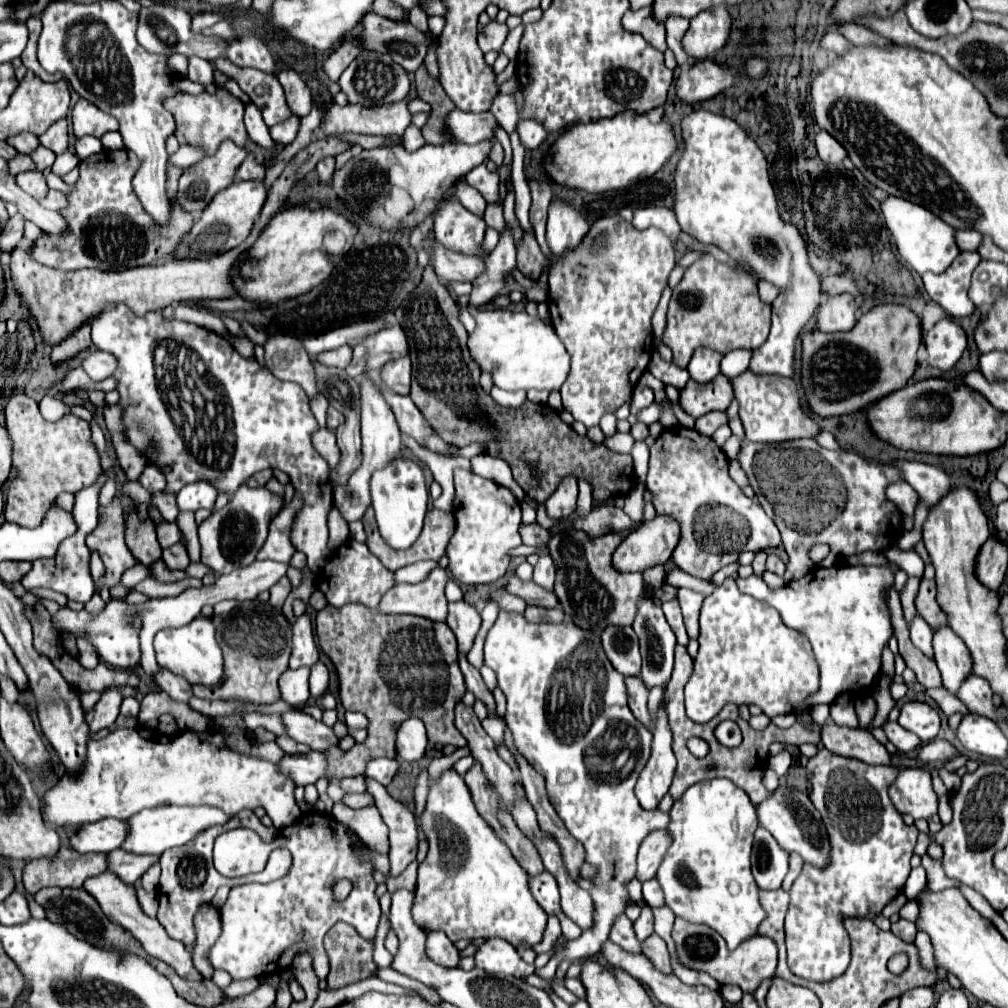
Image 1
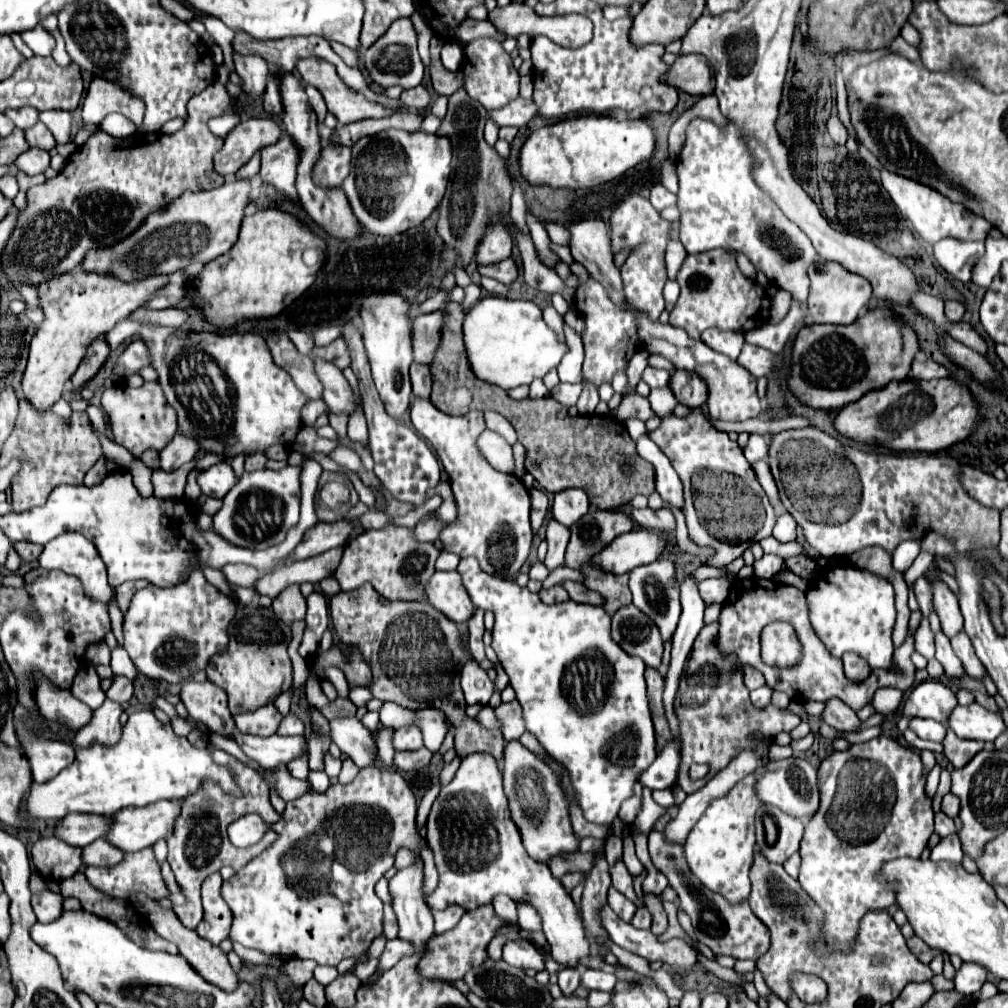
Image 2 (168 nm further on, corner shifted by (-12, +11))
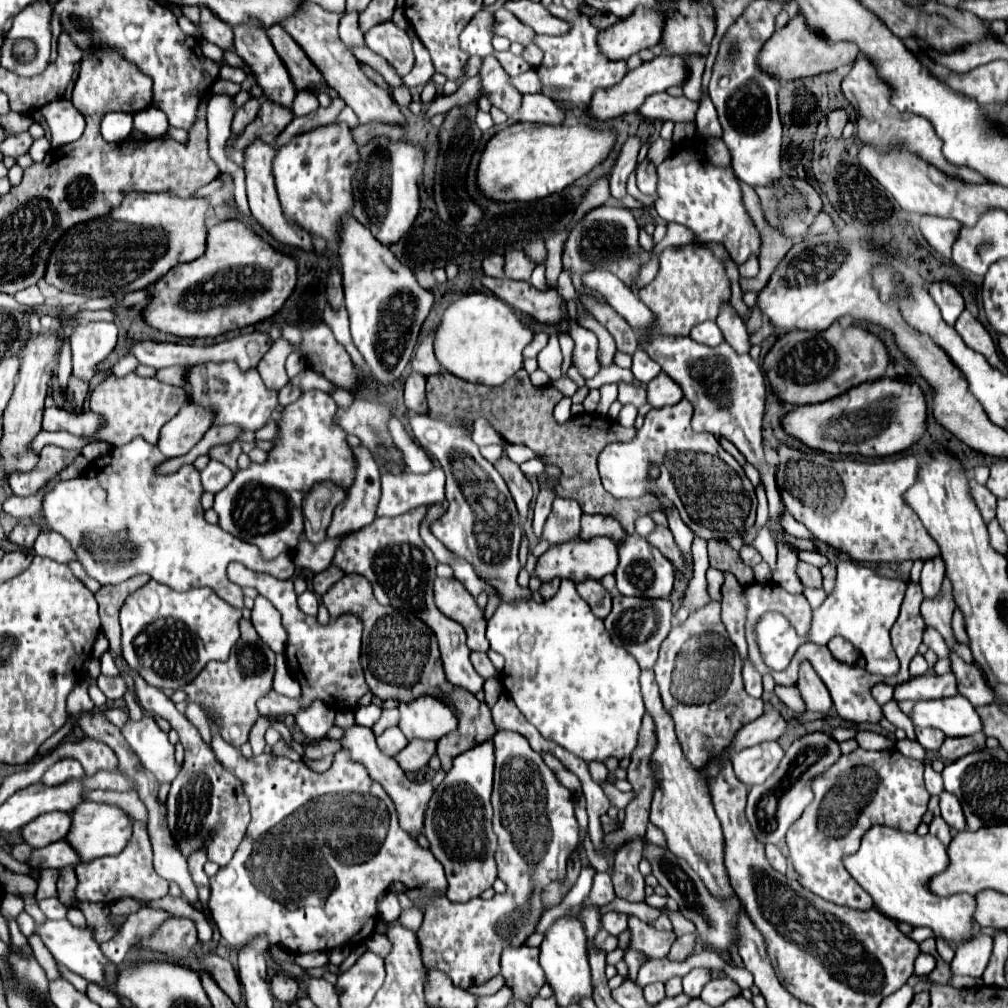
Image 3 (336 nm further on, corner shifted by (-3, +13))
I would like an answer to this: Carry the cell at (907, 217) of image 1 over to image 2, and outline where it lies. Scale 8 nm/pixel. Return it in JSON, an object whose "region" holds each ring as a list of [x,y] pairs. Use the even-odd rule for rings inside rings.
{"region":[[[888,169],[880,171],[880,179],[884,189],[890,193],[896,207],[902,211],[906,219],[912,221],[914,229],[920,233],[920,237],[928,243],[936,243],[944,237],[954,237],[960,241],[984,241],[992,225],[984,221],[982,217],[976,217],[974,213],[968,213],[964,205],[956,205],[948,201],[942,193],[936,193],[936,189],[928,189],[928,185],[920,185],[918,181],[908,181],[906,177],[896,177],[896,173],[888,173]]]}

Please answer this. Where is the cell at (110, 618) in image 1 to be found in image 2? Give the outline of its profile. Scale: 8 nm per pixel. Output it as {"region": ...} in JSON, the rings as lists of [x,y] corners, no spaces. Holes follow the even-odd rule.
{"region":[[[194,571],[186,583],[176,587],[162,589],[156,585],[148,585],[132,597],[130,609],[124,617],[124,649],[128,651],[138,671],[146,677],[164,681],[166,685],[182,685],[186,681],[192,681],[194,673],[204,671],[212,655],[228,647],[228,625],[234,615],[236,603],[232,603],[230,597],[210,585],[200,571]]]}

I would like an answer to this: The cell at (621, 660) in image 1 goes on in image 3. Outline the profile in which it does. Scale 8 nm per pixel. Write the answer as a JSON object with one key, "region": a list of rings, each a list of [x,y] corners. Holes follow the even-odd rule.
{"region":[[[615,595],[613,611],[605,617],[605,629],[609,631],[615,645],[623,647],[637,659],[641,669],[653,669],[659,647],[667,637],[667,633],[671,631],[671,617],[673,617],[673,605],[669,599],[655,599],[655,603],[651,603],[649,599]]]}

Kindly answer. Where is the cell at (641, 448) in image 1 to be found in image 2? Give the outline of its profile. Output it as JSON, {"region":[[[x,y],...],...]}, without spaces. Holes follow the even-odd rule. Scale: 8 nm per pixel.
{"region":[[[628,419],[628,421],[624,421],[624,425],[626,425],[626,429],[628,429],[628,433],[630,433],[630,437],[632,437],[634,441],[636,441],[642,433],[648,433],[644,421],[640,421],[640,419]]]}

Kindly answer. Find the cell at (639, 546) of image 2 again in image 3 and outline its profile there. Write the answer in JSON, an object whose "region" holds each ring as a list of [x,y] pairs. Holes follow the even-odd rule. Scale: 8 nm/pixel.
{"region":[[[595,537],[589,541],[567,541],[561,545],[553,545],[547,553],[543,553],[537,561],[535,575],[541,581],[551,581],[553,577],[559,579],[571,579],[571,581],[583,581],[583,579],[601,579],[609,573],[615,573],[619,565],[619,543],[609,537]]]}

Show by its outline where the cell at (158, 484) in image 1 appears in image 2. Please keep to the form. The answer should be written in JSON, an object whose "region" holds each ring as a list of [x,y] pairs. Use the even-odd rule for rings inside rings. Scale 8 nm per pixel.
{"region":[[[176,431],[172,441],[160,451],[160,469],[174,471],[180,465],[192,461],[192,457],[198,453],[200,445],[192,441],[192,437],[184,437],[184,433]]]}

